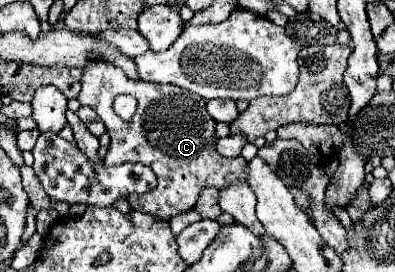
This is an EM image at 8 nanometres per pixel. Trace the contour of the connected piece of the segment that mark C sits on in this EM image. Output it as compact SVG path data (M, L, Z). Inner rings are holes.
M89 63L81 75L83 89L79 93L79 103L91 107L99 119L105 123L105 129L111 137L109 151L103 159L105 165L121 165L127 161L143 163L153 169L159 179L159 185L143 195L129 195L127 201L131 209L149 213L155 219L169 221L175 215L181 215L197 203L199 191L203 187L227 187L233 179L245 181L247 161L243 157L227 159L221 157L215 149L215 121L209 117L205 109L205 99L185 91L177 85L155 85L147 81L131 81L117 67L109 67L107 63ZM121 93L133 95L137 99L137 113L129 123L125 123L113 111L113 99Z

